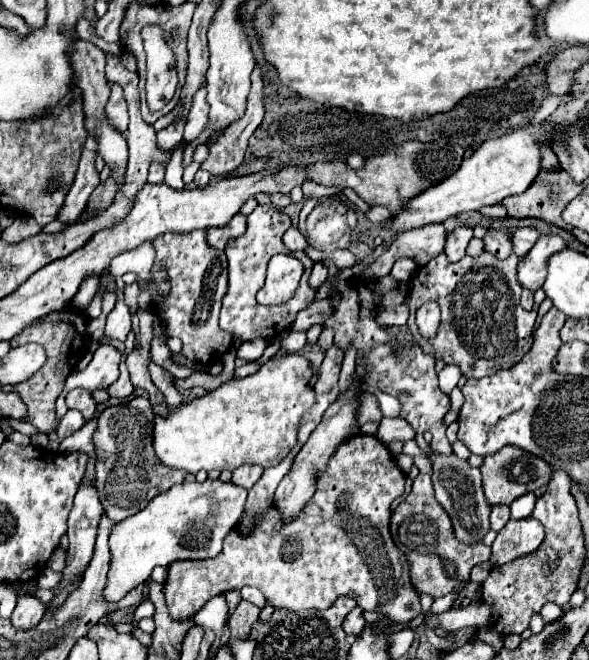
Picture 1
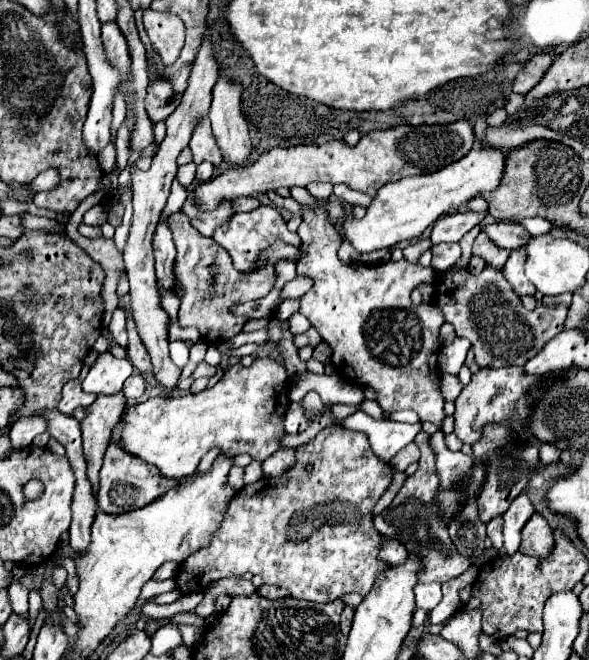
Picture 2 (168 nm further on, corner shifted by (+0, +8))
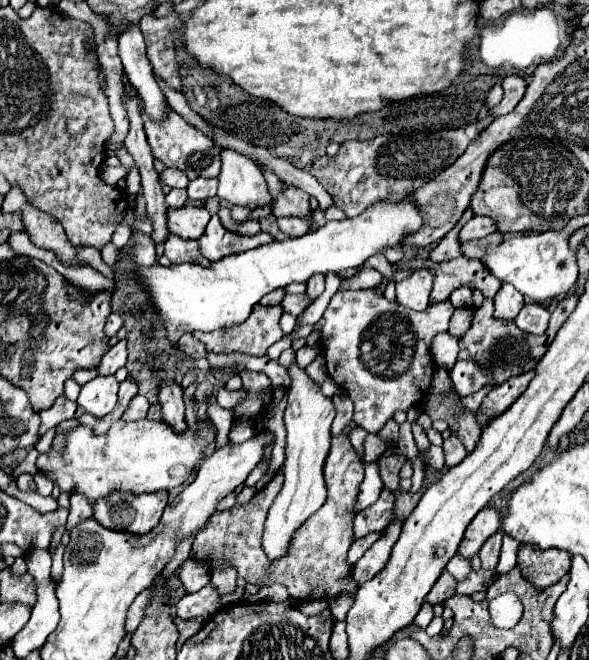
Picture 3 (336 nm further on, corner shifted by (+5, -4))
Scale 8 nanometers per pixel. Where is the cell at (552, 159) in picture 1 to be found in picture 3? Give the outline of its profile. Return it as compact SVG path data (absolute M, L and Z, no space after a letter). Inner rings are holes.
M500 83L495 84L489 91L486 106L488 110L494 108L503 98L503 88Z

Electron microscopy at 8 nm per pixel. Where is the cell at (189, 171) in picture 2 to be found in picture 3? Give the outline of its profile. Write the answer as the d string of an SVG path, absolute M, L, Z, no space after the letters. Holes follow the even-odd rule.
M170 190L170 194L166 196L168 208L182 208L186 204L186 200L188 200L186 190Z

